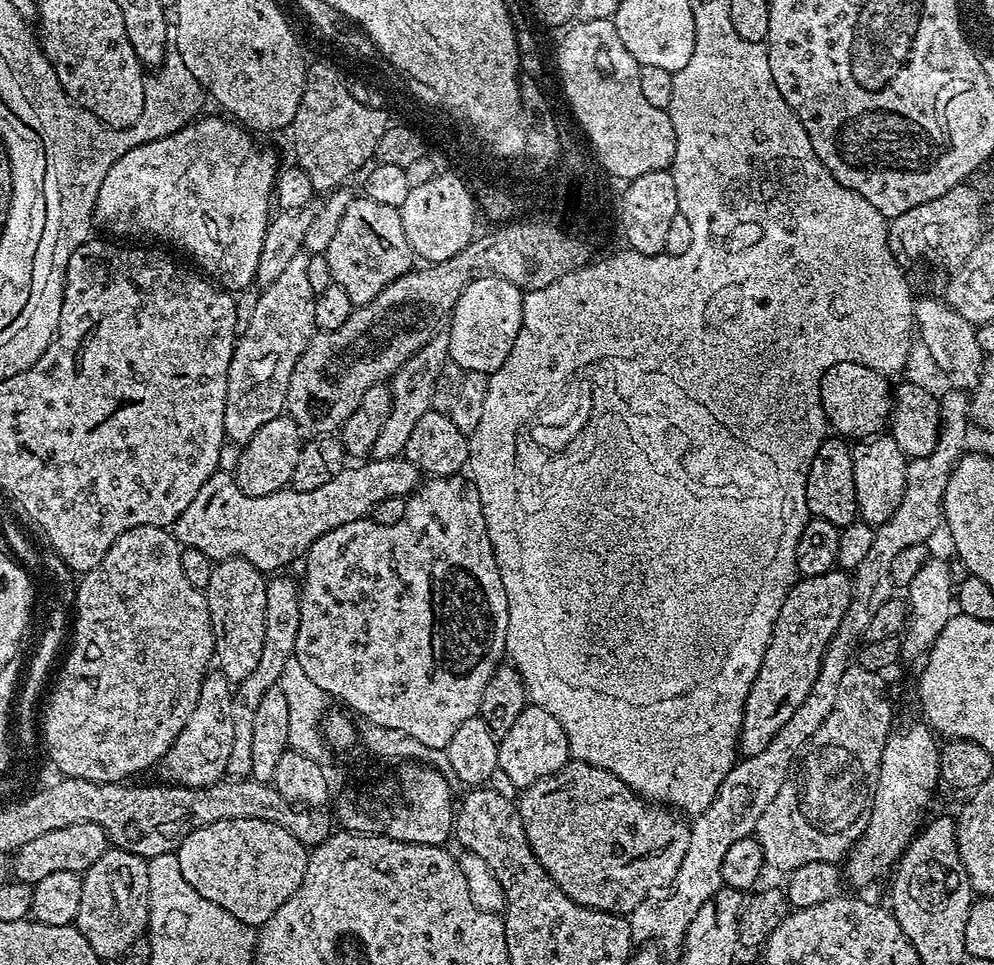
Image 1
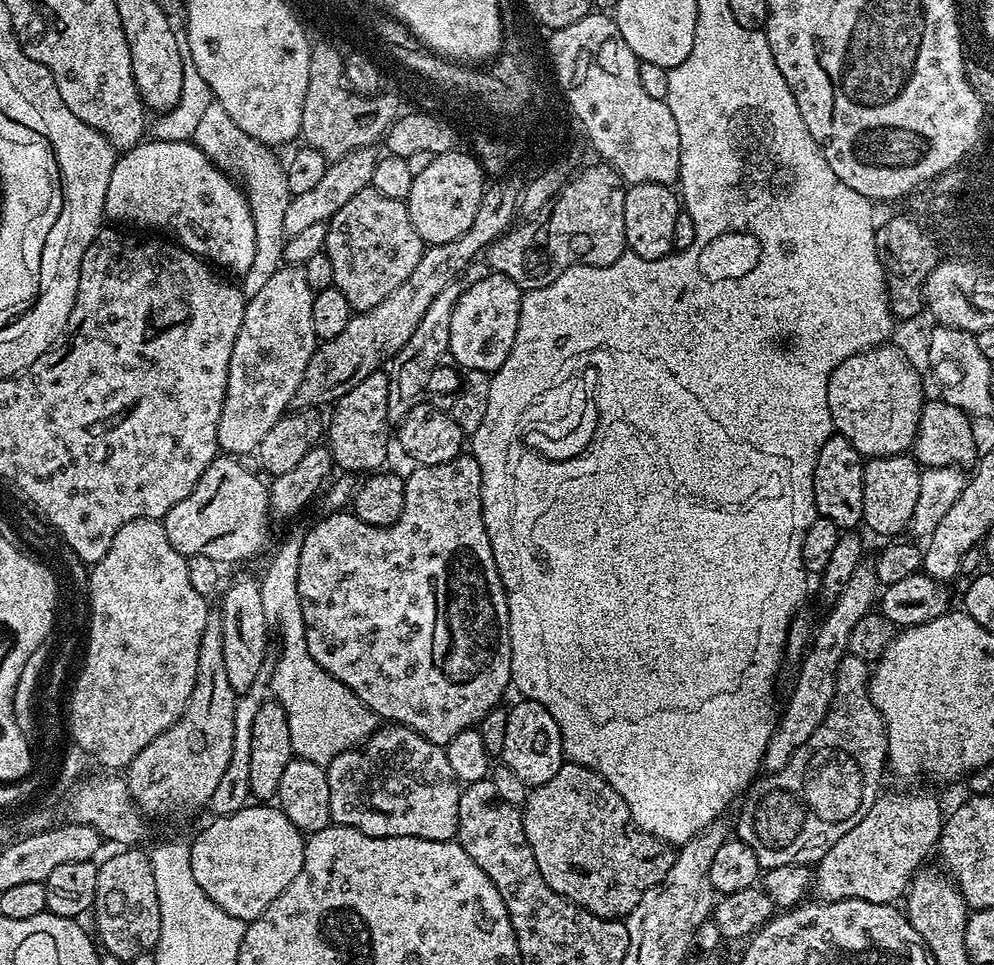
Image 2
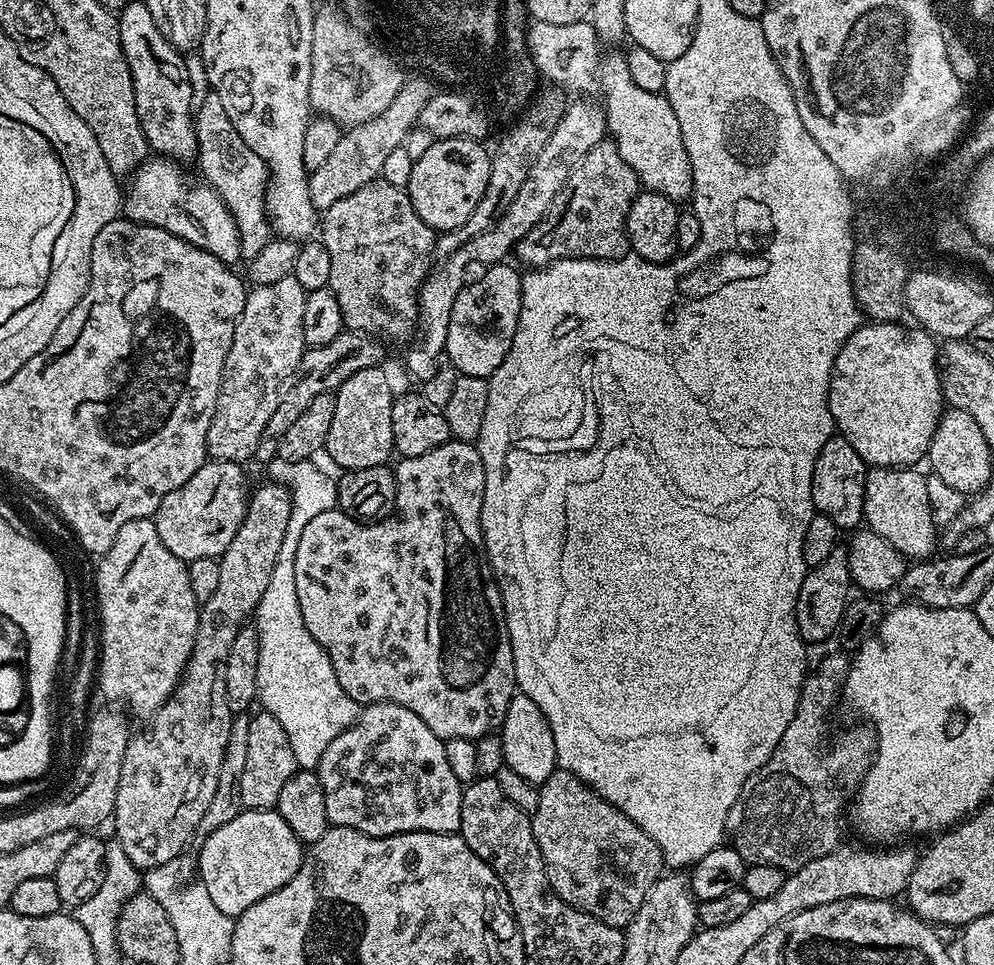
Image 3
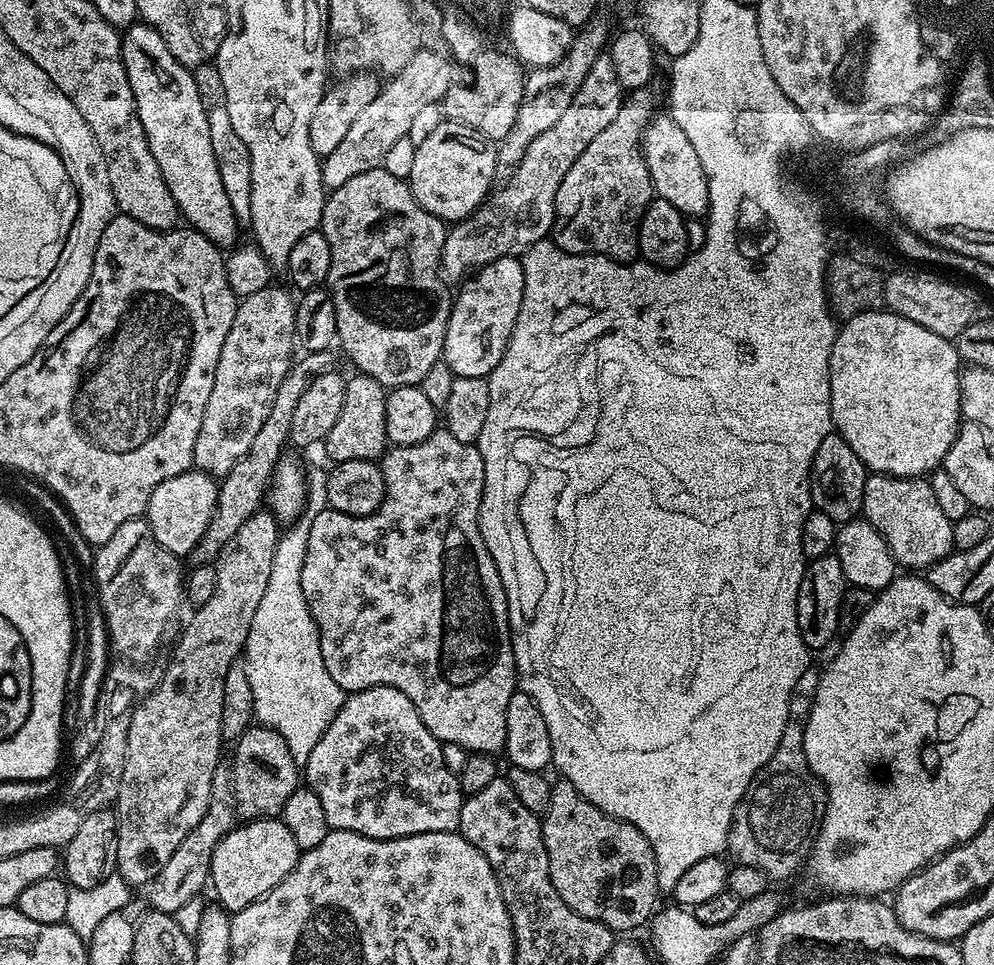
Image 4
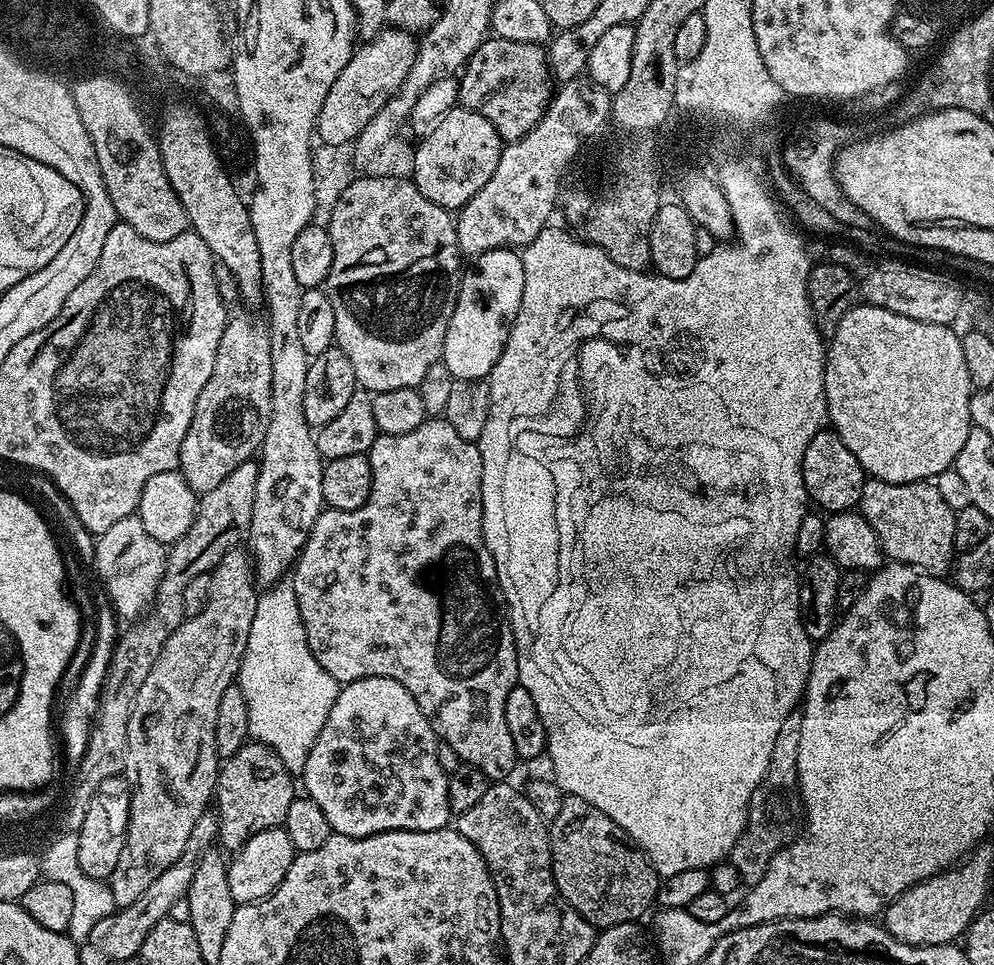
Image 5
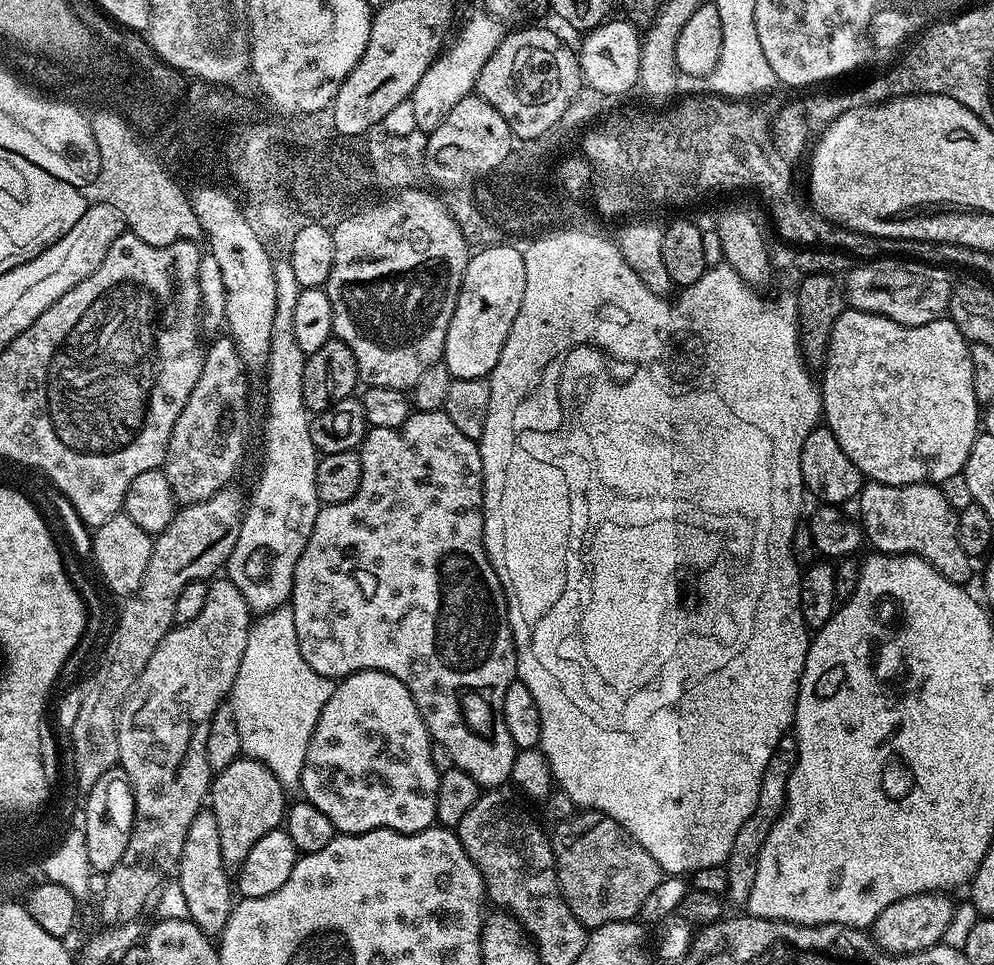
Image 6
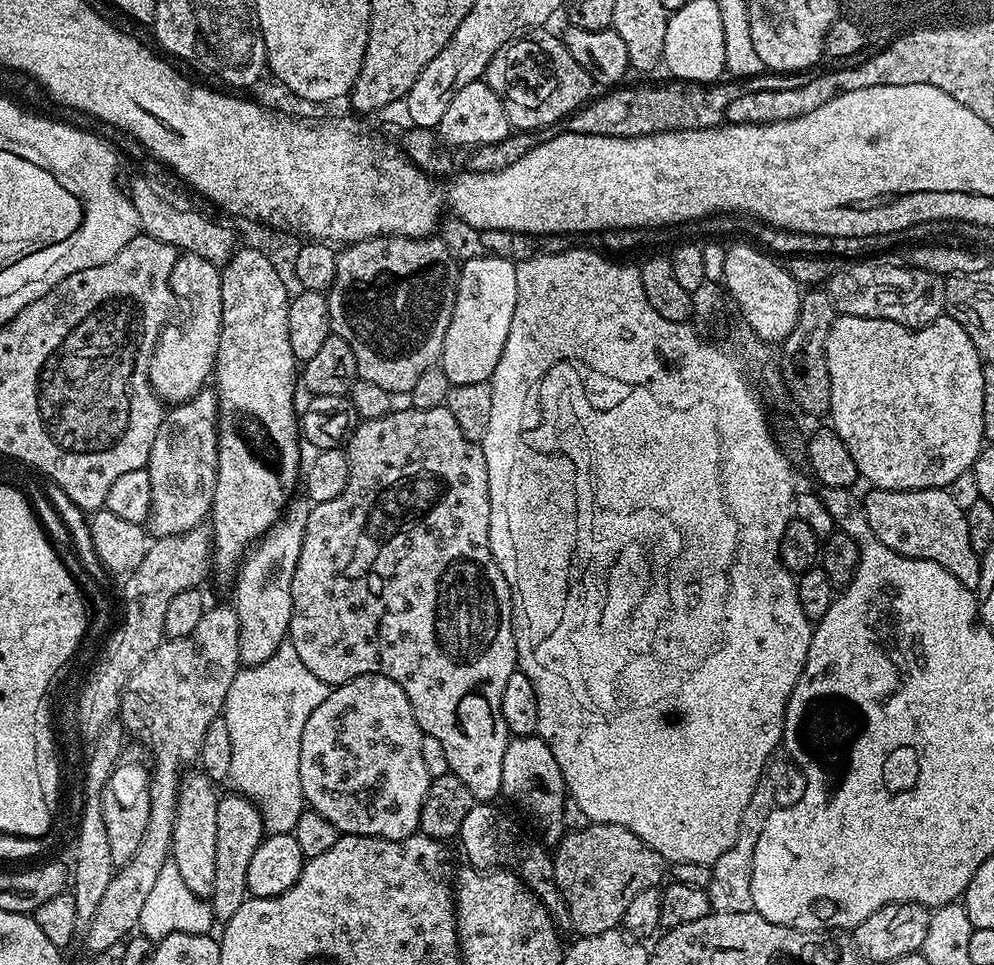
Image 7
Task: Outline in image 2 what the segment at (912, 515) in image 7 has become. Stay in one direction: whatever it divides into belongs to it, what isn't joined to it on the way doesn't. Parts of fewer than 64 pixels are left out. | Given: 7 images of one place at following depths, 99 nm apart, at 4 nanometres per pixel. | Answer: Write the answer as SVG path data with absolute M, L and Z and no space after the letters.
M911 455L874 456L865 463L862 486L863 523L884 538L896 538L912 522L914 505L918 503L918 482L922 468Z

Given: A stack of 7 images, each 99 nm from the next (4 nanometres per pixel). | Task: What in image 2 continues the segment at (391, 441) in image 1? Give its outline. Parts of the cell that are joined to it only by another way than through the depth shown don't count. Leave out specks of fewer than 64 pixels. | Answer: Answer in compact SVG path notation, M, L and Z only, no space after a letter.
M459 283L446 286L434 302L430 302L430 310L422 314L422 322L418 322L418 330L410 334L410 342L402 346L402 350L391 361L390 380L388 386L388 418L389 421L399 422L414 410L414 406L425 399L424 387L432 380L432 371L440 364L440 359L448 352L450 342L450 318L456 305L456 299L460 297L462 288Z

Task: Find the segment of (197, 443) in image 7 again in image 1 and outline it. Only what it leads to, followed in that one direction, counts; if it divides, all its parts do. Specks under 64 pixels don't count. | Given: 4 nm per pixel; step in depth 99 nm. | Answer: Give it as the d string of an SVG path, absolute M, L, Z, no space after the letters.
M301 250L294 254L294 259L286 265L286 270L274 278L274 282L263 285L254 314L248 324L243 325L239 333L236 348L232 351L232 361L226 382L226 414L224 415L224 434L236 446L247 444L254 434L258 434L261 426L266 426L270 418L281 415L286 408L286 394L290 386L290 376L294 374L294 366L298 358L306 350L306 346L316 335L318 329L314 322L314 302L316 292L310 290L309 253Z

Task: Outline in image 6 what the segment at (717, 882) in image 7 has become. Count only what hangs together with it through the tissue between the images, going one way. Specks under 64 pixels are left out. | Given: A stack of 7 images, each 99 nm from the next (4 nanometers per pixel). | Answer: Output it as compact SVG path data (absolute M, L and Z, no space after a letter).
M785 738L781 740L780 745L776 747L776 753L770 758L770 762L764 771L762 786L758 794L760 803L754 815L746 818L742 830L738 830L738 838L734 838L734 846L730 850L726 867L728 870L728 891L727 899L732 899L734 903L740 906L747 905L750 898L750 890L754 886L754 874L758 870L758 854L766 842L768 832L772 829L776 819L779 818L784 810L785 803L788 799L788 789L790 781L788 775L793 775L796 766L796 742L795 739Z

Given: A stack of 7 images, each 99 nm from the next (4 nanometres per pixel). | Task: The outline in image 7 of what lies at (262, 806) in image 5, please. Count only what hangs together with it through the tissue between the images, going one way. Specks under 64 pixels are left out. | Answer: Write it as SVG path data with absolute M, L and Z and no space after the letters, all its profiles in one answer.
M239 794L231 795L221 795L218 802L218 842L214 849L214 886L210 903L213 917L220 922L234 918L238 906L249 899L246 870L250 870L254 850L258 850L266 835L260 811L252 805L251 800Z

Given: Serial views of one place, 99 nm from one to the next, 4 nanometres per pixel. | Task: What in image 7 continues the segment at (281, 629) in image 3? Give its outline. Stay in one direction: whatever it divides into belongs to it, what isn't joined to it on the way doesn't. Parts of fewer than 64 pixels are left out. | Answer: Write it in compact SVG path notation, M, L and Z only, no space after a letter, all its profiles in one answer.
M287 642L280 644L278 648L270 654L270 658L266 658L264 662L241 667L234 678L234 682L230 682L230 690L226 694L226 702L224 703L222 713L222 719L226 722L226 730L230 730L230 751L234 754L230 757L230 774L228 775L228 780L230 784L236 787L233 789L235 789L239 795L251 800L252 805L260 811L260 817L262 818L264 827L269 833L291 833L298 822L301 812L305 811L306 801L302 794L302 778L300 777L302 730L306 730L306 722L309 720L310 714L314 714L314 710L318 710L318 706L322 706L322 702L328 697L329 691L329 685L322 683L318 678L314 678L314 674L310 674L310 670L306 670L306 665L302 662L302 658L298 658L298 650L294 650L294 646Z

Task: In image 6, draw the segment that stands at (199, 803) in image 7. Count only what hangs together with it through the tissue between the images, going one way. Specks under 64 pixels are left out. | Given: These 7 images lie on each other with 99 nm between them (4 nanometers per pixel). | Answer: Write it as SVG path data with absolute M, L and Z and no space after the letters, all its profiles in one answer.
M201 810L186 830L186 842L182 842L180 863L174 873L175 883L182 886L189 911L188 919L194 921L209 938L219 937L232 913L234 884L229 869L222 862L222 845L218 843L218 818L211 810Z

